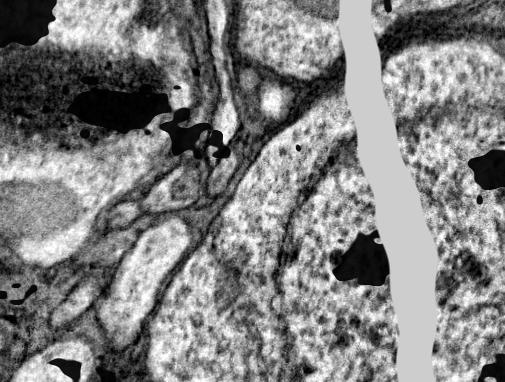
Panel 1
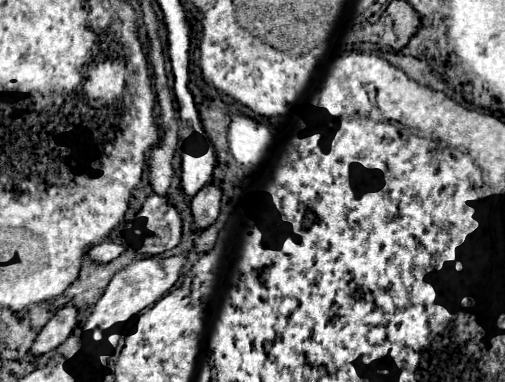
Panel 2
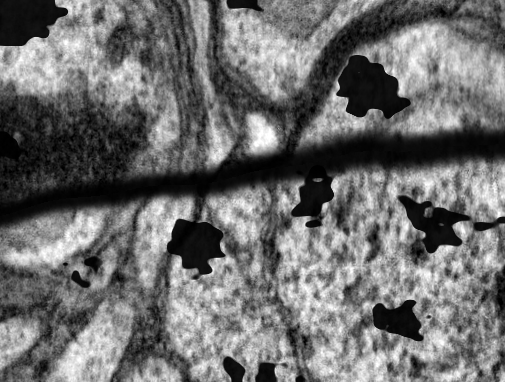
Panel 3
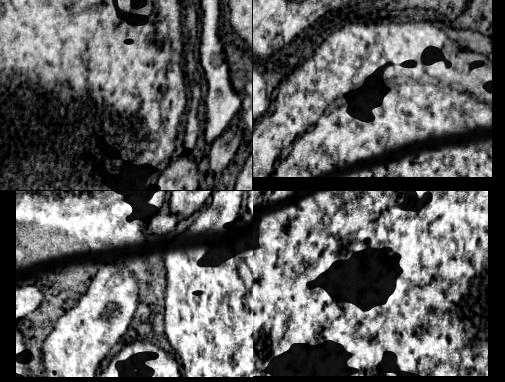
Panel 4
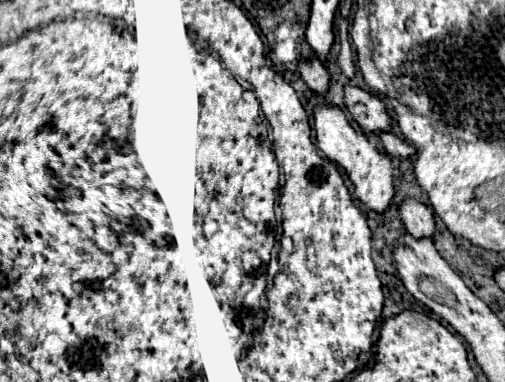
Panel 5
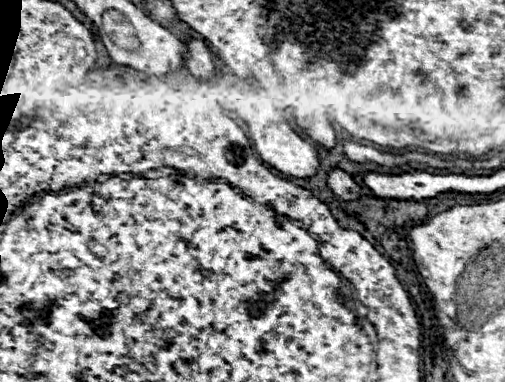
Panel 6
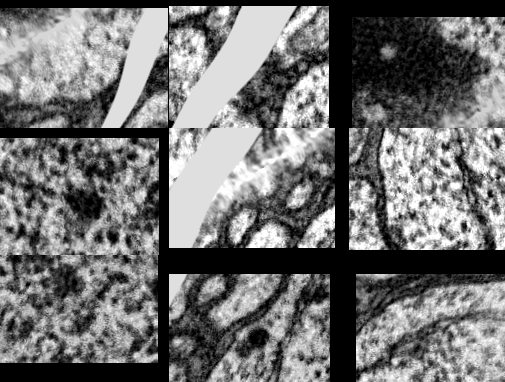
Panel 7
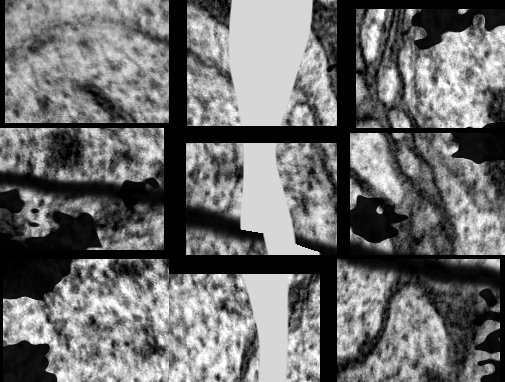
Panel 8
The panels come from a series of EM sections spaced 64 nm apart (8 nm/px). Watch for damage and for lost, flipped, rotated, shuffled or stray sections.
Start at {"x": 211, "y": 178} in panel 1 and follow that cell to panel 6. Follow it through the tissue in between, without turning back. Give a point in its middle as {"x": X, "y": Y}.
{"x": 342, "y": 184}

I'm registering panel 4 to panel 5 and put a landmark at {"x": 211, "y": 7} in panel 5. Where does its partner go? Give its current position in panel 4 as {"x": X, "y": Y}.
{"x": 327, "y": 60}

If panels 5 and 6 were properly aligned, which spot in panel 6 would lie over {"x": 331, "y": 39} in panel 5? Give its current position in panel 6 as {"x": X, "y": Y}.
{"x": 372, "y": 163}

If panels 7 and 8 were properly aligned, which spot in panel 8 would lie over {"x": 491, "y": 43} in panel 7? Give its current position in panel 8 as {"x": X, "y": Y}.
{"x": 475, "y": 76}

